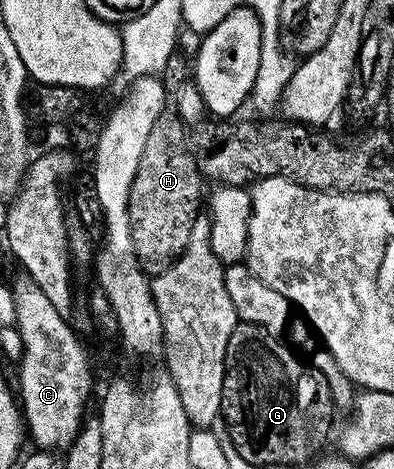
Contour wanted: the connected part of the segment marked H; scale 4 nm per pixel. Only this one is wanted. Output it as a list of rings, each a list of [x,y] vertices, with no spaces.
[[[175,112],[161,114],[147,137],[146,148],[143,149],[129,192],[130,236],[134,240],[136,259],[145,271],[167,270],[173,262],[177,262],[183,256],[192,239],[194,224],[198,220],[196,201],[200,198],[200,182],[202,183],[202,175],[184,122]]]

